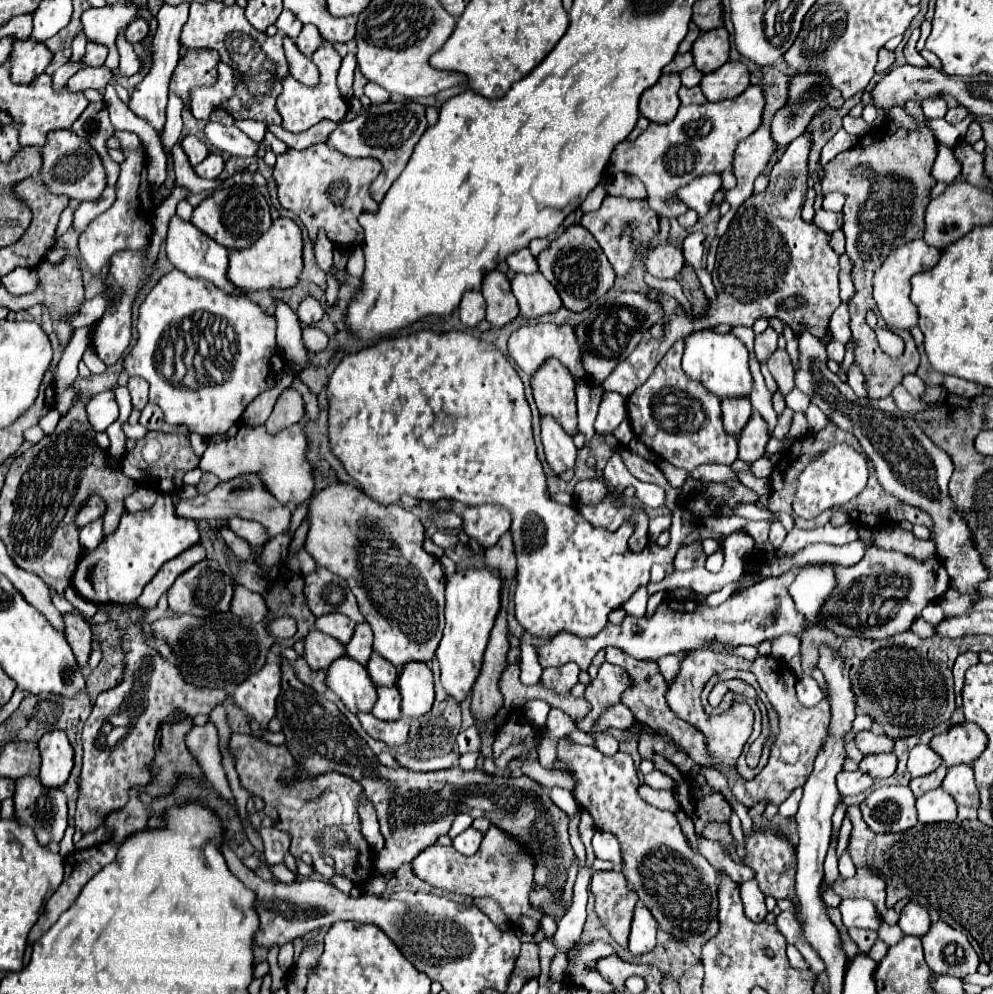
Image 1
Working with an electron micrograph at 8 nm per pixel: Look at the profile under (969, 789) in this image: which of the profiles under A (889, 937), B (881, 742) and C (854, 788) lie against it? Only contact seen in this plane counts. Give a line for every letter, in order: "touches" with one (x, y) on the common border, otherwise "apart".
A: apart
B: apart
C: apart

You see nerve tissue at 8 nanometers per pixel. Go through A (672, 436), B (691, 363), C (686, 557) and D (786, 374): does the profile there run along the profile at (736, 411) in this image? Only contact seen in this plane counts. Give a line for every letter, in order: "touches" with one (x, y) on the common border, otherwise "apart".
A: touches (722, 421)
B: touches (734, 396)
C: apart
D: apart

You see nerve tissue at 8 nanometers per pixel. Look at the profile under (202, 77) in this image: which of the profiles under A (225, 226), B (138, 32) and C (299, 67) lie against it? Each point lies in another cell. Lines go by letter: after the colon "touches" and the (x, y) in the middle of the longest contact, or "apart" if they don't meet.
A: apart
B: apart
C: apart

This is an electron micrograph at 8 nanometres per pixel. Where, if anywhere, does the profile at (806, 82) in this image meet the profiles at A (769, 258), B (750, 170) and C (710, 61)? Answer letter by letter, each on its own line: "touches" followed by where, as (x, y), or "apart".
A: touches (793, 139)
B: touches (774, 138)
C: apart

